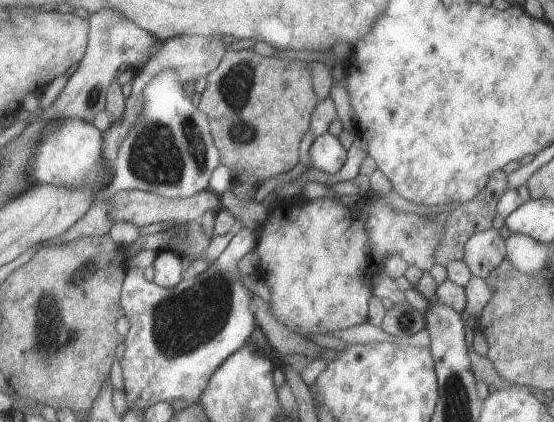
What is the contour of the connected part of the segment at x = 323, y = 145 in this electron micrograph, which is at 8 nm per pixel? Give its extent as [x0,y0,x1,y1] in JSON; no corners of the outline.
[309,133,348,173]

